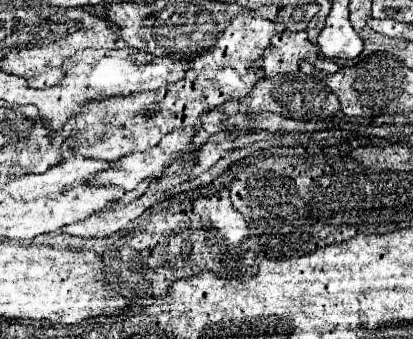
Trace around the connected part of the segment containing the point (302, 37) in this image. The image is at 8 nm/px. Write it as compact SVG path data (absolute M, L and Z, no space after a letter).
M284 31L280 35L274 35L272 47L266 49L260 57L260 67L266 77L272 77L276 73L294 73L298 71L298 63L302 59L314 63L324 73L336 73L338 69L342 69L342 65L320 57L318 47L308 41L306 31Z

